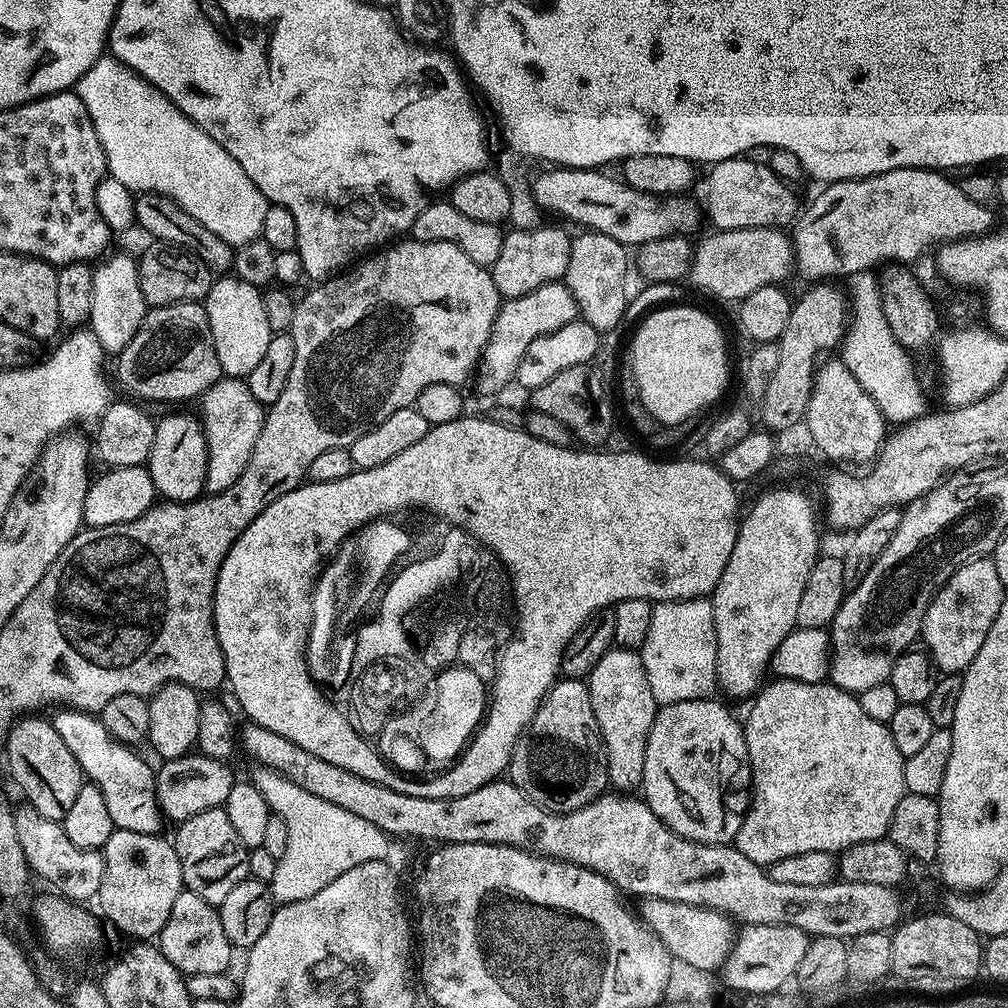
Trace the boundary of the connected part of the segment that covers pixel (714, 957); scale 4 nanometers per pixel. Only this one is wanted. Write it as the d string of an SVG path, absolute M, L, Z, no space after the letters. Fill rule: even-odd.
M653 896L641 899L639 904L640 919L660 939L662 946L666 946L672 958L690 962L690 965L709 974L715 973L715 968L717 971L723 967L734 939L734 924L727 916L702 906L686 902L670 902L666 898Z

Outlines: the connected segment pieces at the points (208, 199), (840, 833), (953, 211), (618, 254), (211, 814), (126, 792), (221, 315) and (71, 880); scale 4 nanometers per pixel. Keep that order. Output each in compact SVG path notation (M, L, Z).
M111 54L101 56L76 84L76 96L82 98L82 106L86 106L86 114L90 122L94 122L94 130L98 130L98 142L102 142L102 150L108 163L107 175L113 180L122 182L133 194L156 192L160 196L170 198L190 218L202 222L210 234L218 234L222 242L239 246L251 240L261 239L262 222L266 218L268 199L246 178L246 170L238 166L210 134L198 127L193 120L186 118L182 110L162 90L158 90L148 80L138 75L134 69L125 66L121 60Z
M783 678L773 681L755 693L752 709L742 720L752 767L752 790L748 813L734 841L735 848L746 854L750 862L767 866L793 854L810 854L810 850L839 854L858 842L885 839L894 809L906 794L905 756L894 746L887 724L874 722L874 718L862 711L859 699L837 684Z
M899 168L877 176L840 180L821 187L821 192L809 202L808 209L804 208L799 213L794 224L796 233L793 231L790 236L794 245L795 271L812 280L808 282L824 282L832 278L828 276L847 278L855 272L879 269L887 262L912 262L908 260L918 259L927 248L935 249L947 241L980 236L989 231L993 227L993 213L966 198L959 183L944 176L947 175L940 170Z
M584 230L572 241L570 262L566 266L563 283L574 294L579 319L594 326L599 333L619 329L628 308L630 292L624 289L630 272L630 252L625 245L601 232Z
M211 808L202 810L202 814L194 814L194 818L179 821L180 828L174 835L178 862L182 862L182 878L187 891L198 894L198 898L206 898L206 902L220 905L226 902L226 894L234 890L234 886L249 879L249 849L238 838L230 818L226 818L226 810Z
M60 710L57 712L60 713L51 717L54 730L58 730L62 742L66 742L66 746L70 746L70 754L74 754L74 758L80 763L80 769L84 771L85 777L91 783L96 784L104 796L106 808L112 819L113 829L125 828L151 836L157 835L161 831L162 813L160 802L156 797L156 772L154 768L151 768L138 753L131 752L131 750L136 750L129 747L127 743L113 740L104 723L93 713L77 712L75 710Z
M224 274L213 279L212 288L202 303L208 321L210 334L214 338L214 350L218 354L221 373L228 378L247 378L250 370L258 366L266 354L273 333L266 319L263 305L264 292L250 282L242 282L235 274Z
M27 802L15 809L14 827L18 834L18 842L22 845L22 854L26 854L26 862L33 873L36 872L48 884L53 884L55 891L68 900L88 902L95 897L102 886L104 873L104 857L99 851L82 846L74 846L70 838L66 838L66 830L59 820L42 818L38 810L31 808Z

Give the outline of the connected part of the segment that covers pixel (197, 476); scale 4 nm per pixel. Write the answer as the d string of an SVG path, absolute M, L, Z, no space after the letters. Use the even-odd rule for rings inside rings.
M164 416L156 420L154 446L148 455L146 467L157 493L168 502L175 502L179 496L186 497L188 501L198 500L205 491L208 443L201 421L192 416Z

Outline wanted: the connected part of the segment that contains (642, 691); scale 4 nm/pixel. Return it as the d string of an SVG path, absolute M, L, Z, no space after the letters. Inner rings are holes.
M613 647L598 662L598 666L594 666L594 670L586 678L586 683L590 690L590 706L594 706L594 718L598 722L600 737L604 740L604 753L608 756L608 783L617 793L635 793L635 788L637 791L644 782L646 742L650 734L650 726L654 726L658 707L650 690L650 682L646 678L646 666L642 662L639 651Z

